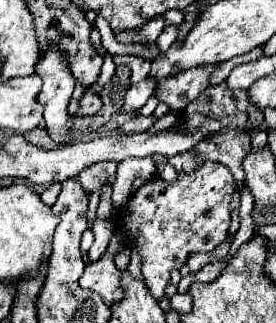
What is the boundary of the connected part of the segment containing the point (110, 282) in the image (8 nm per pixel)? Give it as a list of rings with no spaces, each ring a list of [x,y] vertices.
[[[116,230],[110,238],[110,244],[108,244],[104,256],[92,264],[86,264],[84,274],[78,280],[78,284],[82,288],[88,288],[88,290],[100,294],[106,304],[112,304],[112,302],[120,300],[120,296],[124,296],[122,286],[120,286],[120,270],[114,264],[114,256],[122,248],[124,248],[124,240],[122,240],[120,232]]]

